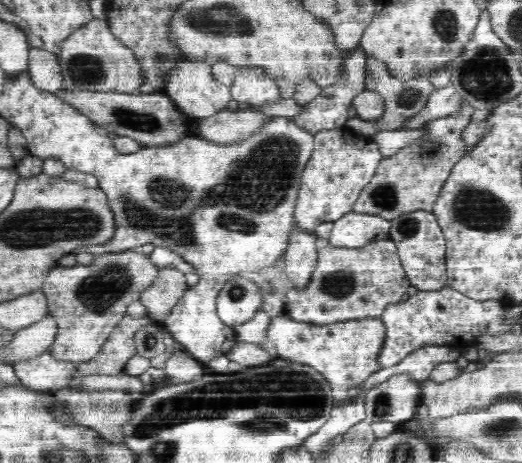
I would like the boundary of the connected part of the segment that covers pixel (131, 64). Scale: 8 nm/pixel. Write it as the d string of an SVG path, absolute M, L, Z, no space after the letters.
M95 19L83 25L63 41L63 51L59 56L59 65L64 81L64 91L72 93L135 93L147 84L147 74L139 62L135 51L127 42L111 32L111 22Z

